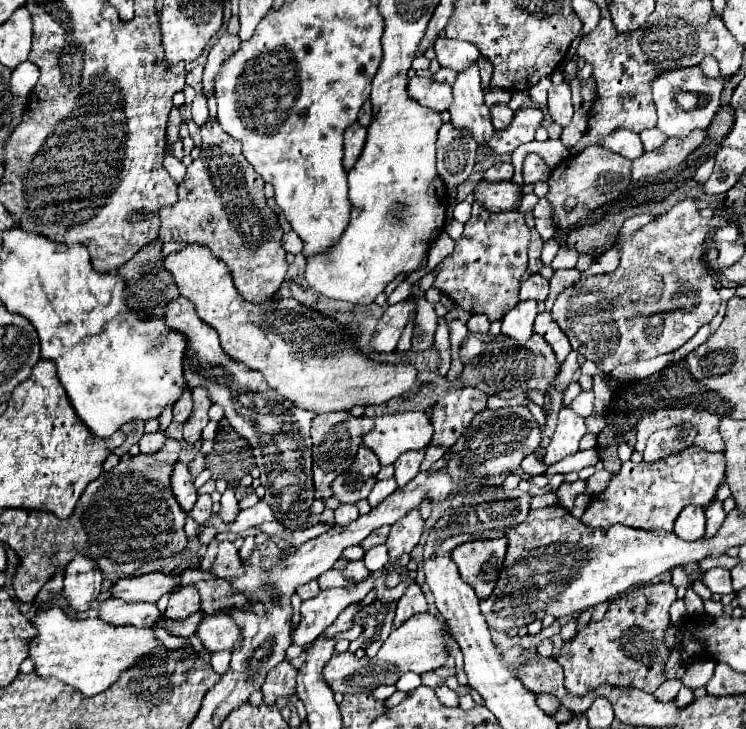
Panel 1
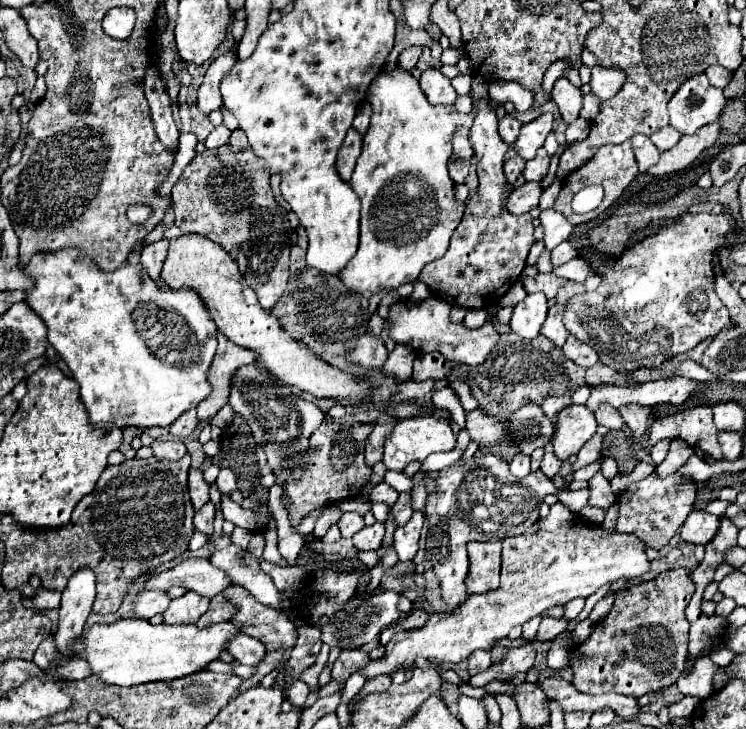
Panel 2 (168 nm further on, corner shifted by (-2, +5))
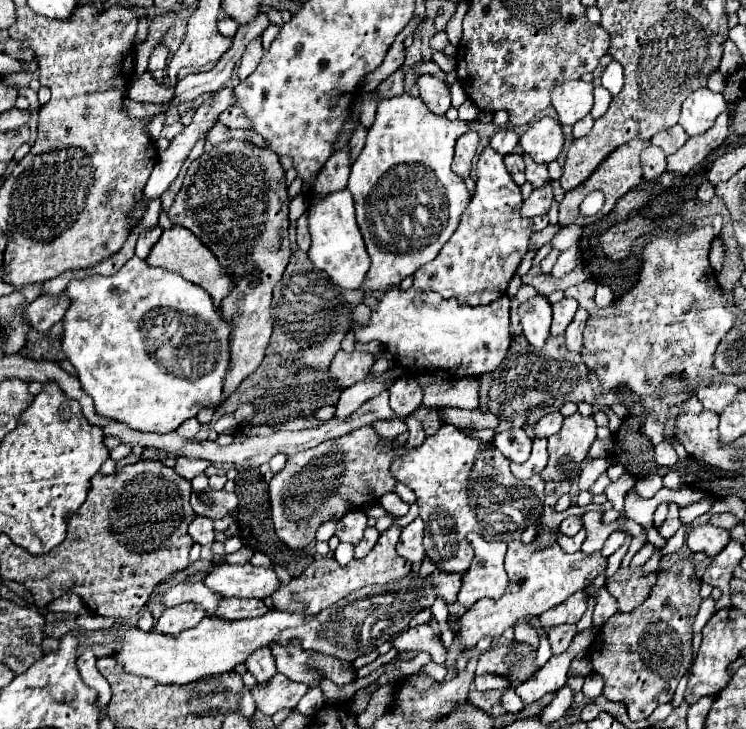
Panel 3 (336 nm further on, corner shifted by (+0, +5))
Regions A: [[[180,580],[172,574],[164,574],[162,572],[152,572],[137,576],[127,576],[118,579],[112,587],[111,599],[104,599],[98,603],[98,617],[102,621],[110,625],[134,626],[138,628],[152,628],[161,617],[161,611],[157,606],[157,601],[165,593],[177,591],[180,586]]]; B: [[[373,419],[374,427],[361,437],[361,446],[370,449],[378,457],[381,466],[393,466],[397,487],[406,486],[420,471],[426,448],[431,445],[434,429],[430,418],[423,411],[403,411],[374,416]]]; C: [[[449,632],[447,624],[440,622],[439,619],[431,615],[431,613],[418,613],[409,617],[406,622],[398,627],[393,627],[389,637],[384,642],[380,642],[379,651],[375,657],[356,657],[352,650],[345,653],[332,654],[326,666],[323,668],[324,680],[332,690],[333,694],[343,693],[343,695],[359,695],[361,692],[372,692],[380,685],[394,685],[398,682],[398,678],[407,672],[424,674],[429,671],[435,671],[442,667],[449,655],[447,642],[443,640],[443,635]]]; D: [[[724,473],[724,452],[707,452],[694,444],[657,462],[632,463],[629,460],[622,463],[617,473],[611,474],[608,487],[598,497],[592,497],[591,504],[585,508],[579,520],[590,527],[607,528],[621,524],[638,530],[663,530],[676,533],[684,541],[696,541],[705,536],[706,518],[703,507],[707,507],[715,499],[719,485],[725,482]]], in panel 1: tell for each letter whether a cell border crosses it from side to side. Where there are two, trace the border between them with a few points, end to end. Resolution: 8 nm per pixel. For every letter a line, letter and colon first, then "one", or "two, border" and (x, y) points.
A: two, border (113, 598), (120, 598), (126, 602), (144, 601), (155, 603)
B: two, border (425, 448), (403, 451), (393, 461), (393, 465)
C: one
D: two, border (702, 508), (694, 504), (685, 506), (673, 522), (673, 531)

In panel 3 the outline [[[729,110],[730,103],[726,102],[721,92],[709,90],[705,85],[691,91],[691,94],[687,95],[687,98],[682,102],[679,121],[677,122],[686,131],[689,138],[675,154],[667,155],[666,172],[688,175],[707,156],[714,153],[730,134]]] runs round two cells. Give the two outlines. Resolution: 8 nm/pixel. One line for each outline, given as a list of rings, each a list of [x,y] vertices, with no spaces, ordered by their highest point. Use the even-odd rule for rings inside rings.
[[[705,85],[691,91],[682,102],[679,111],[679,121],[688,137],[704,134],[714,125],[716,117],[730,110],[730,103],[726,102],[721,92],[709,90]]]
[[[727,110],[727,112],[719,114],[719,116],[716,117],[714,125],[710,127],[707,132],[698,136],[689,137],[675,154],[667,155],[666,172],[688,175],[689,172],[693,171],[697,165],[700,165],[707,156],[714,153],[715,150],[718,149],[727,139],[729,134],[729,110]]]

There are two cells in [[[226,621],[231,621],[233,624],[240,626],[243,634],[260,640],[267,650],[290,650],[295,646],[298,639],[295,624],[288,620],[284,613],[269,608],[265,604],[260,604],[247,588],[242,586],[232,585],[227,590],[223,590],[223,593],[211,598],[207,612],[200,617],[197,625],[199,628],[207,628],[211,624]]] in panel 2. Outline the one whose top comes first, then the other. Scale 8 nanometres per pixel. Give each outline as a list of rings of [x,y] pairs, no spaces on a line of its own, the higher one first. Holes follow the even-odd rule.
[[[232,585],[223,590],[223,594],[237,606],[231,622],[240,626],[243,634],[257,638],[271,651],[286,651],[295,646],[298,633],[295,624],[284,613],[260,604],[242,586]]]
[[[220,593],[214,596],[214,598],[211,598],[207,612],[200,617],[197,625],[199,628],[207,628],[207,626],[211,626],[211,624],[231,621],[236,612],[237,606],[233,602],[229,602],[225,594]]]

